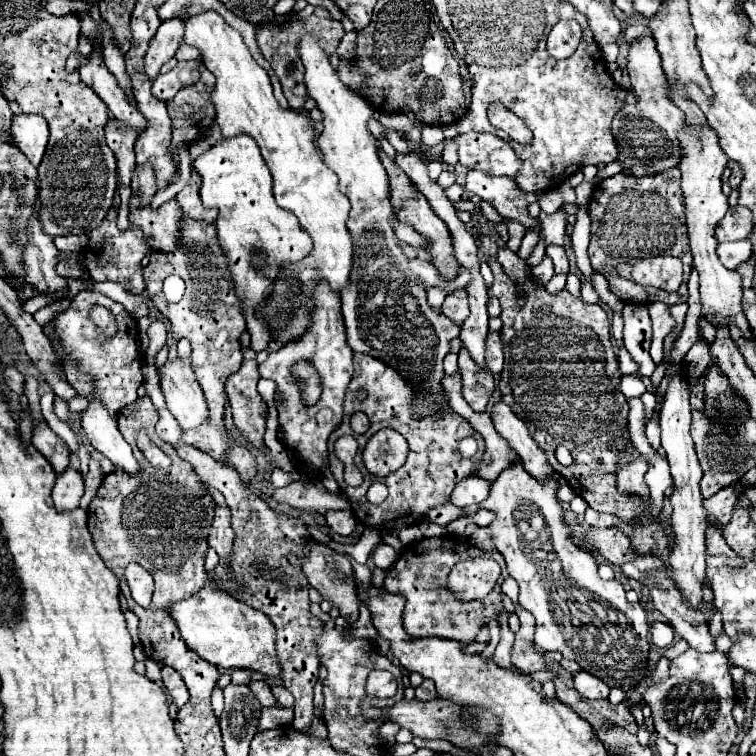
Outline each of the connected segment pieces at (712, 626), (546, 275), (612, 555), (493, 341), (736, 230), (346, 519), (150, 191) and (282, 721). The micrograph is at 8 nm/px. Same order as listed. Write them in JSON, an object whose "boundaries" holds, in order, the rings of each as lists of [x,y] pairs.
{"boundaries":[[[[714,607],[714,615],[712,617],[712,620],[709,623],[709,632],[714,638],[714,640],[717,639],[717,637],[724,632],[723,624],[722,624],[722,618],[720,612]]],[[[544,256],[542,262],[531,269],[531,273],[533,277],[537,277],[540,284],[545,286],[554,275],[554,266],[551,259]]],[[[590,527],[588,533],[584,535],[584,541],[590,541],[590,545],[598,549],[600,555],[612,565],[622,565],[638,557],[638,551],[630,543],[630,537],[624,535],[618,527],[610,529]]],[[[490,331],[486,337],[486,367],[494,375],[502,371],[502,343],[500,343],[500,333]]],[[[730,207],[720,223],[714,227],[714,235],[720,243],[740,241],[752,233],[752,215],[746,207]]],[[[342,509],[342,511],[328,511],[326,513],[328,519],[328,527],[334,529],[338,535],[348,537],[356,525],[356,517],[352,515],[350,509]]],[[[148,165],[136,167],[130,187],[132,187],[132,191],[140,191],[140,203],[142,205],[150,203],[150,199],[158,191],[158,187],[156,187],[156,173],[152,171],[152,167],[148,167]]],[[[262,709],[262,717],[258,723],[258,731],[266,731],[266,729],[276,729],[280,725],[290,725],[293,722],[294,709]]]]}

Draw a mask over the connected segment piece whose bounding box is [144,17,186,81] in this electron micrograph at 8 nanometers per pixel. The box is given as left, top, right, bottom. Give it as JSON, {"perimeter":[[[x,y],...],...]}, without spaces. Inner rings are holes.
{"perimeter":[[[172,17],[166,19],[154,39],[150,41],[148,53],[146,53],[146,75],[148,79],[156,79],[160,73],[160,67],[170,61],[176,53],[176,49],[184,43],[184,21],[186,17]]]}

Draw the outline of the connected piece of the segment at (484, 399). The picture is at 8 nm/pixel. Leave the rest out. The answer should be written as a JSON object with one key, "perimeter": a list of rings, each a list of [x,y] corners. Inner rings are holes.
{"perimeter":[[[466,349],[460,351],[460,359],[458,359],[458,367],[462,371],[462,395],[466,399],[466,403],[474,409],[474,411],[484,411],[488,405],[490,395],[494,393],[494,377],[492,373],[486,373],[484,369],[476,367],[476,363],[472,361],[472,357],[468,355]]]}

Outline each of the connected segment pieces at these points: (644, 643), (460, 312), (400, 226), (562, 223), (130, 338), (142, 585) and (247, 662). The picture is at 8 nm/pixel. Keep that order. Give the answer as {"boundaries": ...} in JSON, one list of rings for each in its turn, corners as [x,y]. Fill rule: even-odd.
{"boundaries":[[[[522,461],[502,469],[502,473],[490,483],[490,495],[482,503],[484,509],[494,513],[494,521],[488,525],[494,547],[504,555],[508,573],[520,585],[518,603],[522,609],[536,617],[534,643],[542,651],[560,651],[566,659],[574,659],[580,667],[606,685],[618,685],[622,691],[634,687],[646,675],[646,661],[650,649],[650,625],[646,611],[640,603],[626,601],[626,593],[620,581],[604,581],[598,575],[598,563],[592,551],[580,547],[572,539],[572,531],[564,521],[564,511],[556,499],[554,479],[532,479],[524,471]]],[[[456,289],[452,293],[446,295],[446,301],[442,303],[442,313],[452,319],[454,323],[464,323],[464,319],[468,317],[470,309],[468,309],[468,295],[464,289]]],[[[396,221],[394,231],[396,231],[396,237],[398,237],[400,241],[404,241],[404,243],[408,243],[408,245],[412,245],[412,247],[420,247],[420,249],[426,251],[426,247],[428,247],[428,239],[424,239],[422,235],[418,235],[412,227],[408,227],[408,225]]],[[[556,211],[552,215],[548,213],[540,213],[540,221],[544,225],[544,241],[546,245],[564,245],[564,239],[566,239],[566,215],[562,211]]],[[[80,291],[70,307],[64,313],[58,313],[58,319],[54,319],[56,335],[62,339],[62,345],[66,347],[68,355],[78,359],[78,367],[92,375],[96,381],[96,397],[110,409],[120,411],[124,405],[130,405],[136,401],[136,389],[142,383],[142,353],[138,351],[136,337],[138,337],[138,325],[136,319],[116,301],[108,299],[102,293],[90,293]],[[94,305],[108,307],[116,319],[118,333],[110,339],[104,339],[98,335],[98,327],[90,321],[90,309]]],[[[128,565],[124,577],[126,577],[128,585],[130,585],[134,601],[138,605],[142,605],[142,607],[148,607],[150,599],[152,599],[152,593],[154,593],[154,579],[152,579],[152,575],[146,569],[142,569],[140,565]]],[[[209,548],[205,558],[207,579],[204,589],[186,601],[170,605],[170,615],[174,617],[182,639],[194,653],[220,669],[250,669],[266,677],[278,677],[280,661],[276,655],[276,629],[272,621],[264,613],[248,607],[246,603],[222,593],[212,585],[210,572],[218,561],[216,551]]]]}

